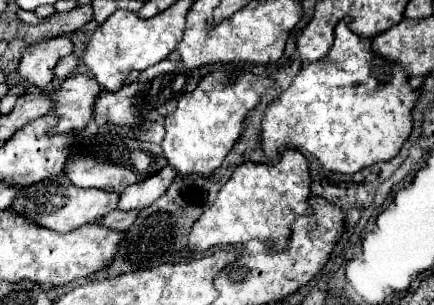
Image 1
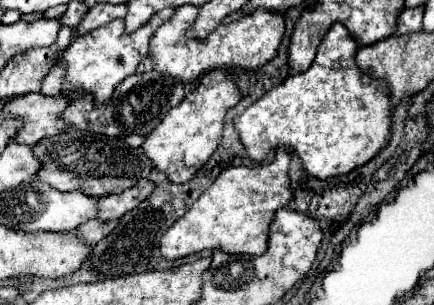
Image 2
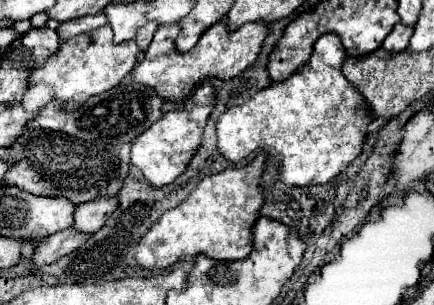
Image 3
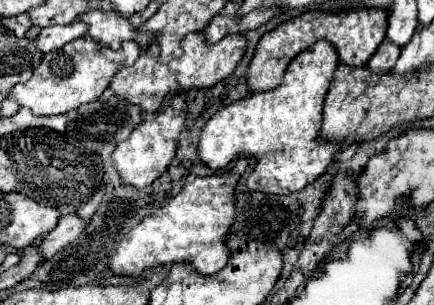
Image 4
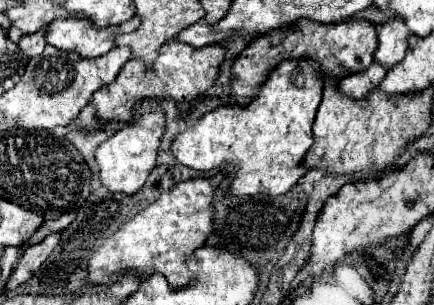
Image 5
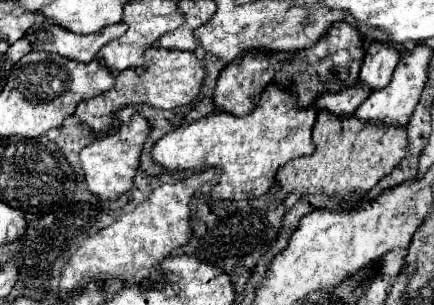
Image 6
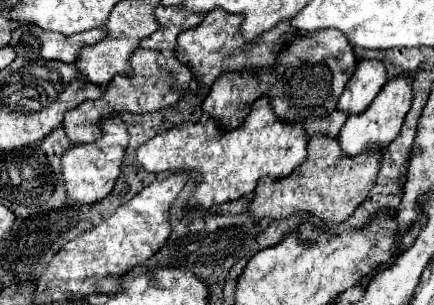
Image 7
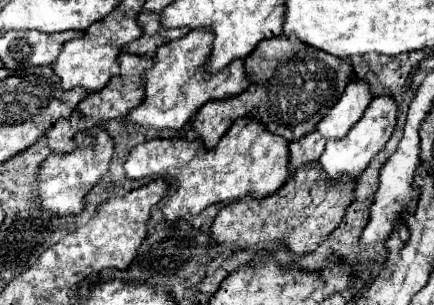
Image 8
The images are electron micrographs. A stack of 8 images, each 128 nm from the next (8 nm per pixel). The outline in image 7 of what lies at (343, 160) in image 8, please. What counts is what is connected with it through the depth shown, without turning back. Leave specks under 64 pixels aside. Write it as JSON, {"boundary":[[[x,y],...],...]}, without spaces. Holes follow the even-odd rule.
{"boundary":[[[398,76],[396,80],[386,82],[380,94],[366,108],[366,112],[362,112],[360,116],[348,116],[346,124],[338,134],[338,144],[342,154],[348,158],[354,158],[368,152],[370,146],[380,146],[380,148],[388,146],[398,136],[402,120],[410,108],[410,102],[412,102],[412,88],[408,82],[408,76]]]}

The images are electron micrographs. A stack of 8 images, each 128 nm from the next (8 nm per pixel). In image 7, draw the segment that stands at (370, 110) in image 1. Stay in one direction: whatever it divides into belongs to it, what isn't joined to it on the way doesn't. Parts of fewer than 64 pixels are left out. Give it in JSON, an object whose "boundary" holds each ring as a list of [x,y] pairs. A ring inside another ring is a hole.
{"boundary":[[[258,98],[246,120],[230,132],[220,132],[212,120],[206,124],[180,124],[168,132],[156,134],[152,140],[136,150],[136,162],[146,172],[166,170],[194,170],[202,172],[202,182],[192,190],[188,208],[210,208],[220,202],[230,202],[254,190],[256,182],[264,176],[280,180],[306,160],[306,132],[300,124],[290,126],[280,122],[268,100]]]}

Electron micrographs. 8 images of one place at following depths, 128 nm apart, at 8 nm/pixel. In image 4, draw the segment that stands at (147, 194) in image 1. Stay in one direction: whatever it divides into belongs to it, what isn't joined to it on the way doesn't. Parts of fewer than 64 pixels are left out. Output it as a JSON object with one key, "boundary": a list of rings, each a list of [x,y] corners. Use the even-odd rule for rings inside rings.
{"boundary":[[[66,214],[60,218],[58,226],[48,232],[48,236],[44,236],[44,240],[40,242],[40,256],[42,260],[52,258],[60,248],[64,248],[66,244],[70,244],[74,238],[80,236],[80,232],[86,228],[86,220],[80,220],[76,214]]]}

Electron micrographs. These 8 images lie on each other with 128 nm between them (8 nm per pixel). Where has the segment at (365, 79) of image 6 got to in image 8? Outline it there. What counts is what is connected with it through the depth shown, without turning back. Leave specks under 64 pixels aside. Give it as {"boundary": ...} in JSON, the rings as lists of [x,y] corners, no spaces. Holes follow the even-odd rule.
{"boundary":[[[352,80],[336,102],[336,106],[324,116],[324,120],[320,120],[316,132],[320,132],[320,136],[326,140],[340,140],[362,118],[370,102],[370,88],[364,82]]]}

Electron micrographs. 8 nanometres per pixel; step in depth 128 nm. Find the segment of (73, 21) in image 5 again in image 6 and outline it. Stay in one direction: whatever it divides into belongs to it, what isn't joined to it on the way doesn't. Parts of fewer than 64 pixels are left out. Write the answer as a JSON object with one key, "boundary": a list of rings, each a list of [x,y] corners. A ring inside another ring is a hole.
{"boundary":[[[122,22],[112,24],[96,34],[86,34],[86,36],[68,32],[58,26],[40,26],[40,28],[28,30],[24,38],[32,44],[32,52],[44,50],[44,52],[60,54],[70,60],[92,62],[96,52],[102,46],[106,46],[110,40],[118,38],[124,32],[126,32],[126,24],[122,24]]]}

